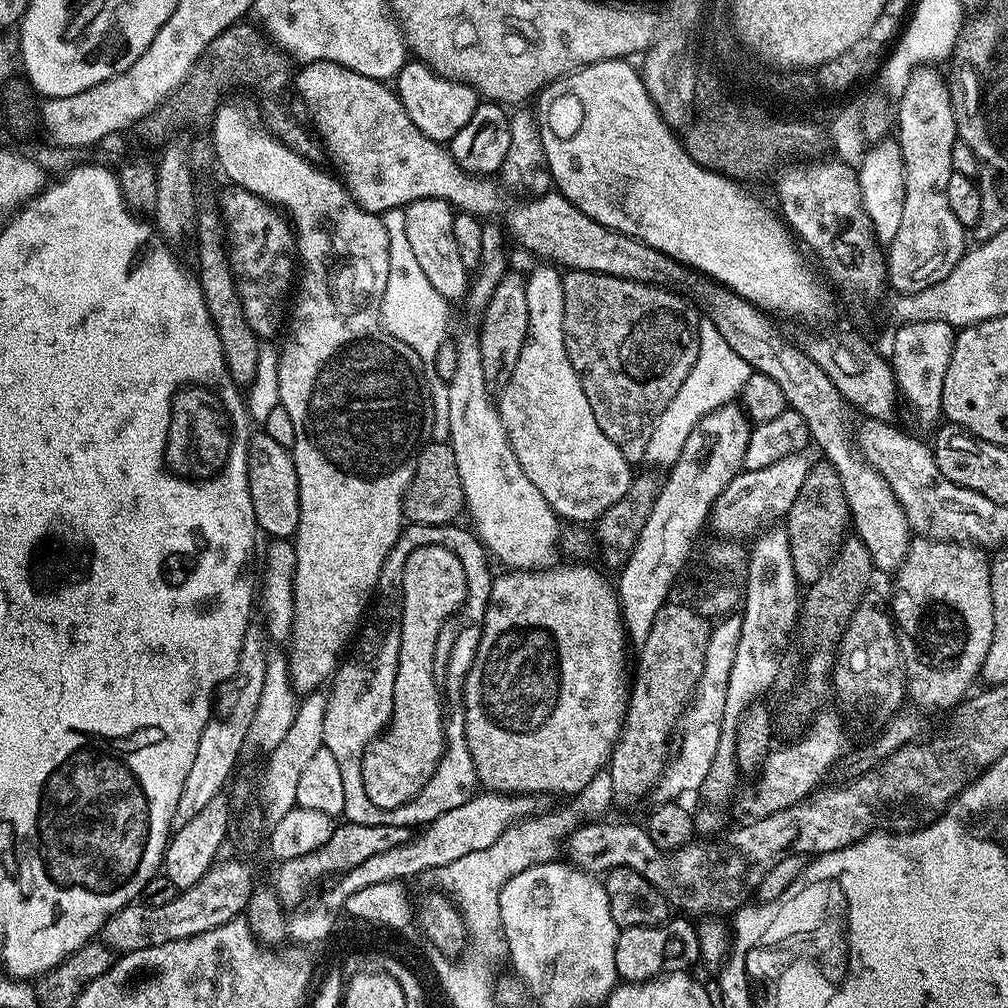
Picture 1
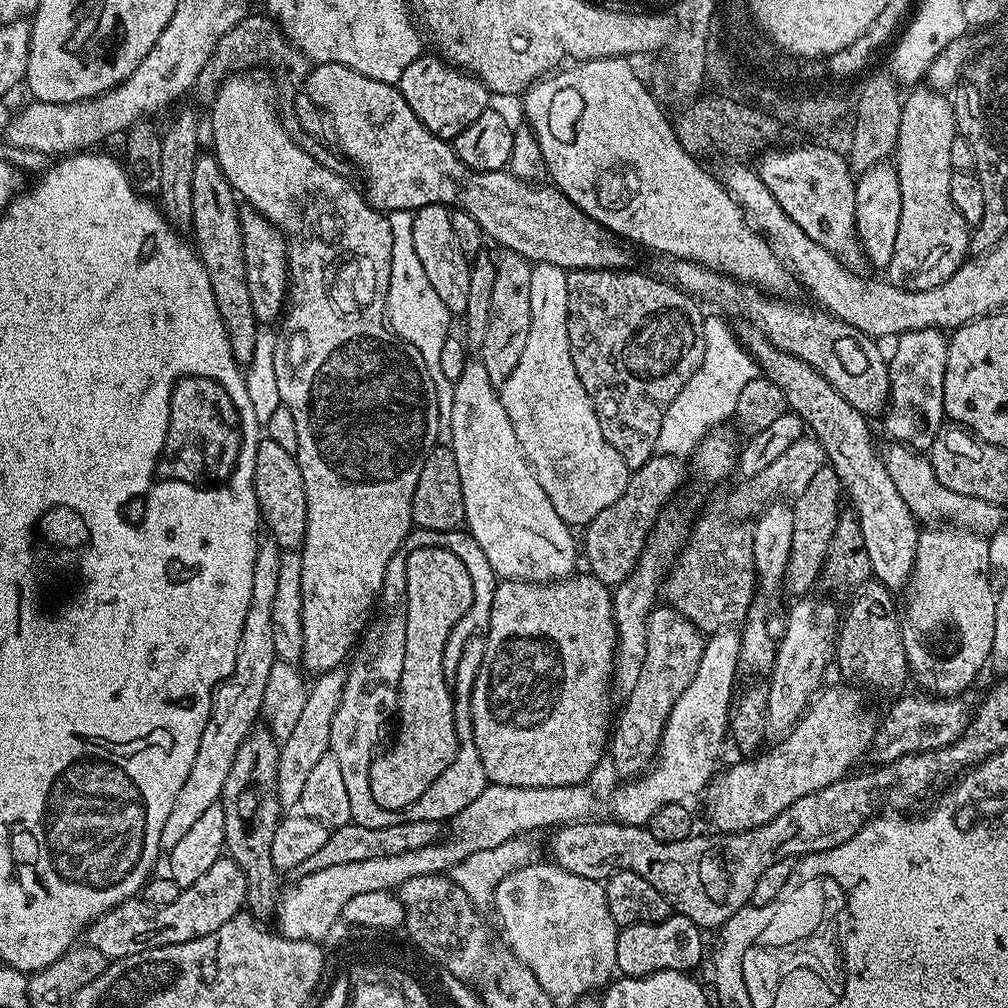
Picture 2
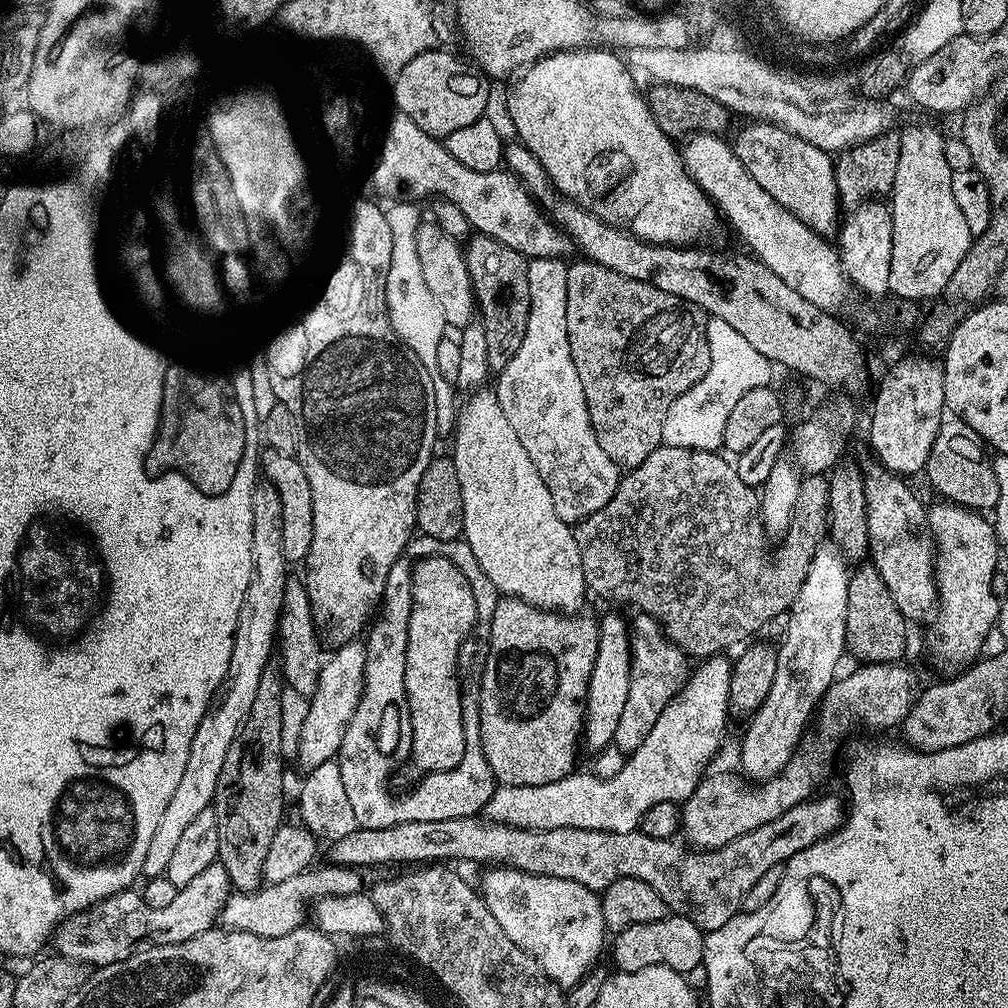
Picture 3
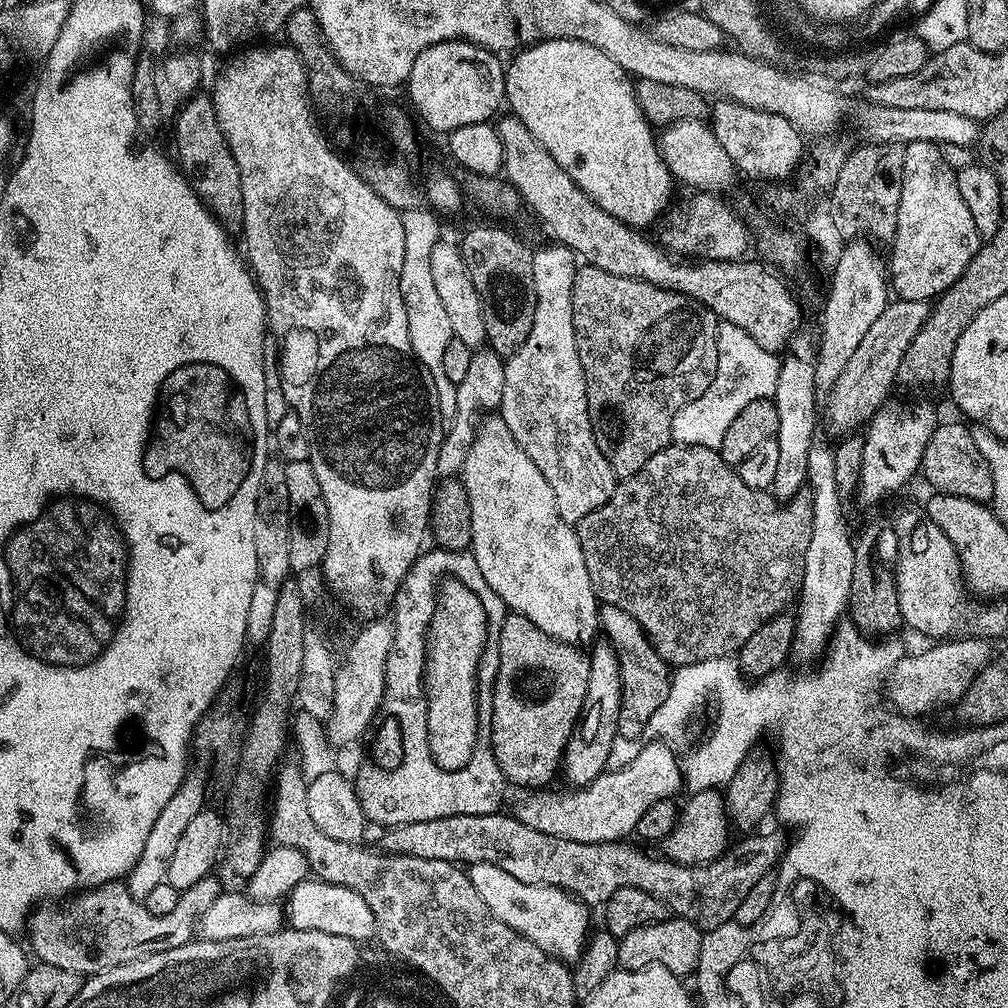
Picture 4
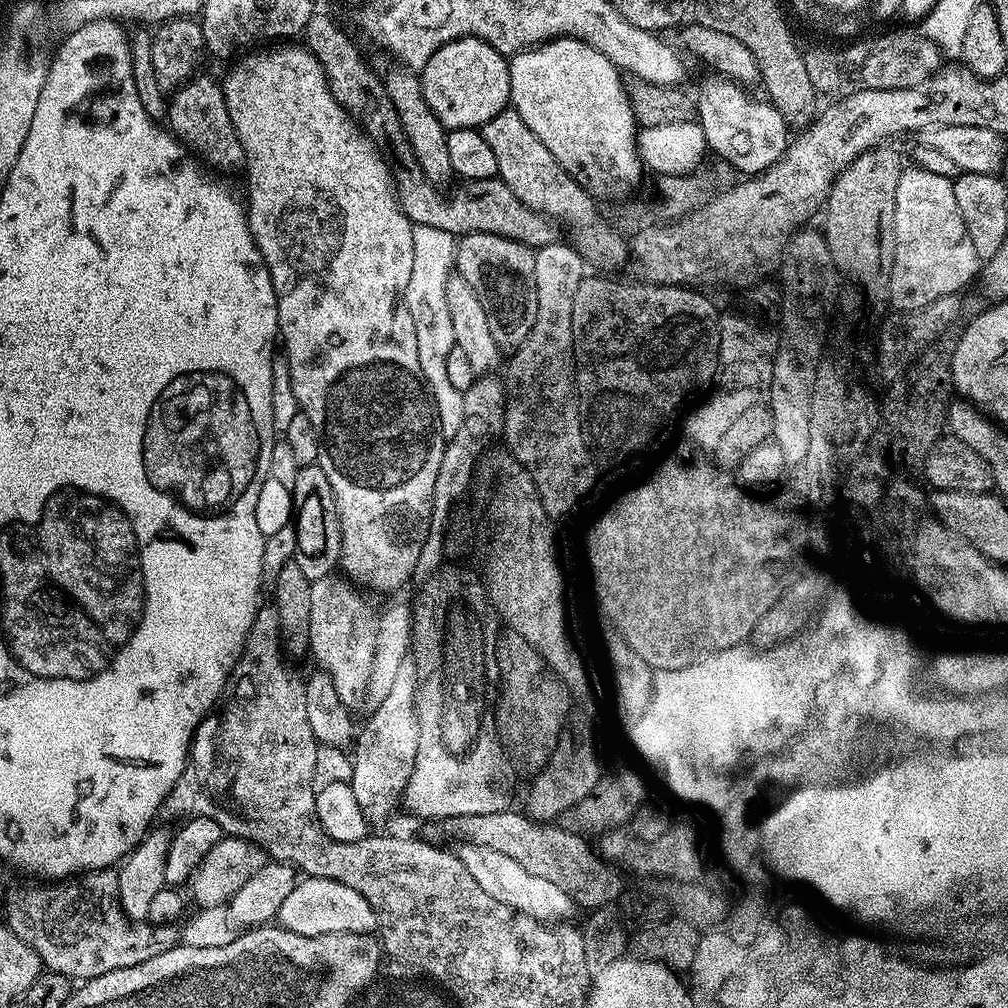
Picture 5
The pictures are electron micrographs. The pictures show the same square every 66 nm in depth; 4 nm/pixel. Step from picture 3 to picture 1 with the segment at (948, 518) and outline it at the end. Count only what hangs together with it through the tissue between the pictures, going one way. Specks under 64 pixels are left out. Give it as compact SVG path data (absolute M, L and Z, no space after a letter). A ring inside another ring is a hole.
M916 538L909 543L900 567L895 569L896 589L890 599L890 611L904 663L906 696L920 708L955 709L969 695L968 687L978 680L980 668L986 662L994 634L994 606L990 590L992 572L979 554L975 547L963 542Z

